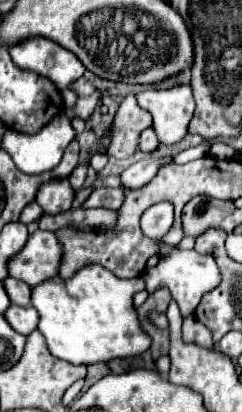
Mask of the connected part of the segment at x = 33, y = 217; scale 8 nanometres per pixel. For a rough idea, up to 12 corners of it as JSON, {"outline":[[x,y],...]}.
{"outline":[[33,201],[21,211],[19,221],[33,223],[43,213],[41,207]]}

